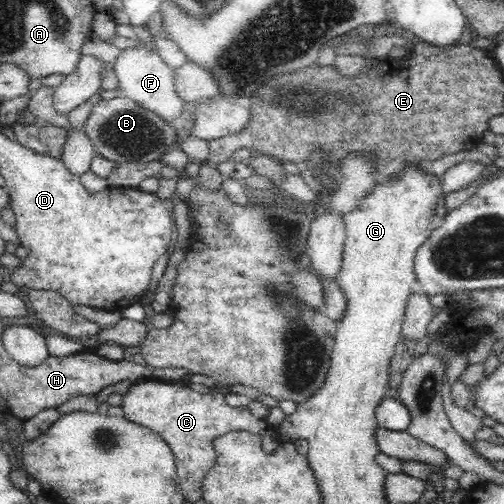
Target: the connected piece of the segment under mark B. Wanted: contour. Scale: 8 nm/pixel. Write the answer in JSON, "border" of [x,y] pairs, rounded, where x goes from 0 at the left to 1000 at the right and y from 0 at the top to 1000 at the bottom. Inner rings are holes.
{"border":[[[234,187],[228,194],[198,196],[181,218],[167,252],[190,308],[230,321],[302,321],[345,298],[361,266],[306,220],[282,214],[272,202]]]}

